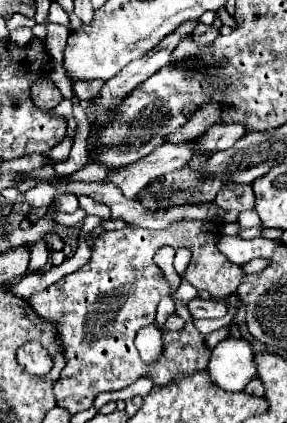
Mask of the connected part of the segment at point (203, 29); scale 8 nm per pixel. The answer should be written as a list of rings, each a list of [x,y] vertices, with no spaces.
[[[199,23],[197,29],[193,31],[193,39],[195,39],[197,43],[203,43],[203,45],[213,43],[213,39],[215,39],[217,35],[219,35],[219,29],[209,27],[209,25],[203,25],[203,23]]]

